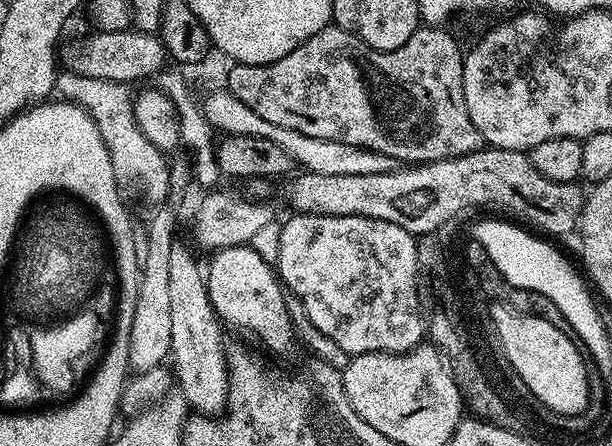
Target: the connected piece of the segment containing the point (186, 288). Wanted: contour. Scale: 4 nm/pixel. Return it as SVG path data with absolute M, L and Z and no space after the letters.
M176 241L173 245L173 249L170 252L170 308L171 308L171 340L170 345L172 346L170 354L170 363L174 368L174 379L178 384L178 390L184 395L184 402L188 404L189 408L193 412L201 415L211 415L213 417L219 416L221 412L225 410L228 402L228 360L226 358L226 346L224 347L224 337L220 333L222 332L222 324L219 319L216 318L216 311L212 307L212 302L208 296L208 280L205 272L196 264L195 259L191 253L188 252L188 247L182 241Z

